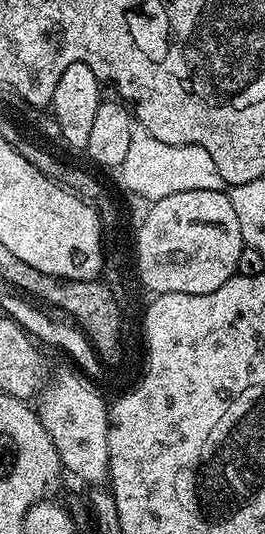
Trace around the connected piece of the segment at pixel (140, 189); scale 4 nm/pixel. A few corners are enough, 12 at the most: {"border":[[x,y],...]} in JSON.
{"border":[[135,128],[122,181],[146,203],[222,189],[212,155]]}

